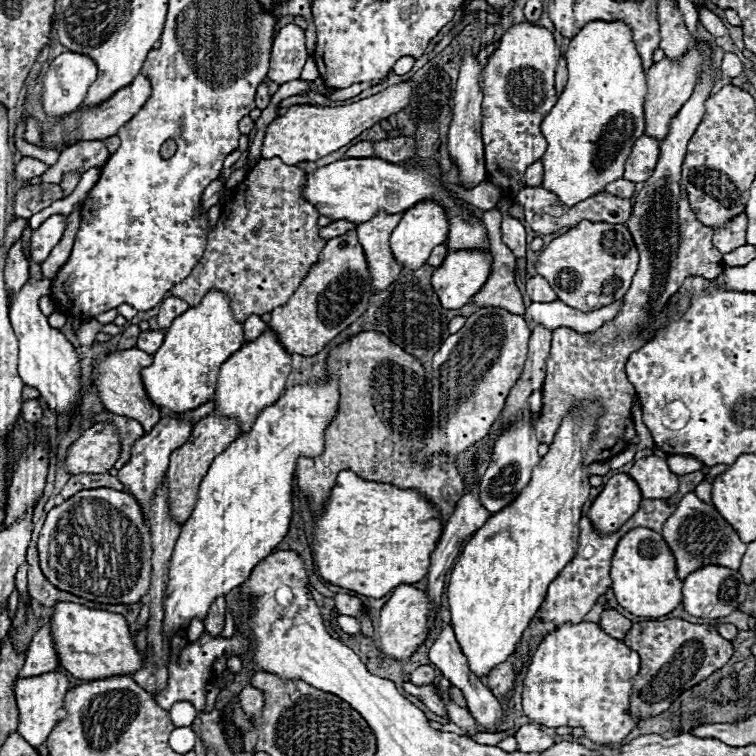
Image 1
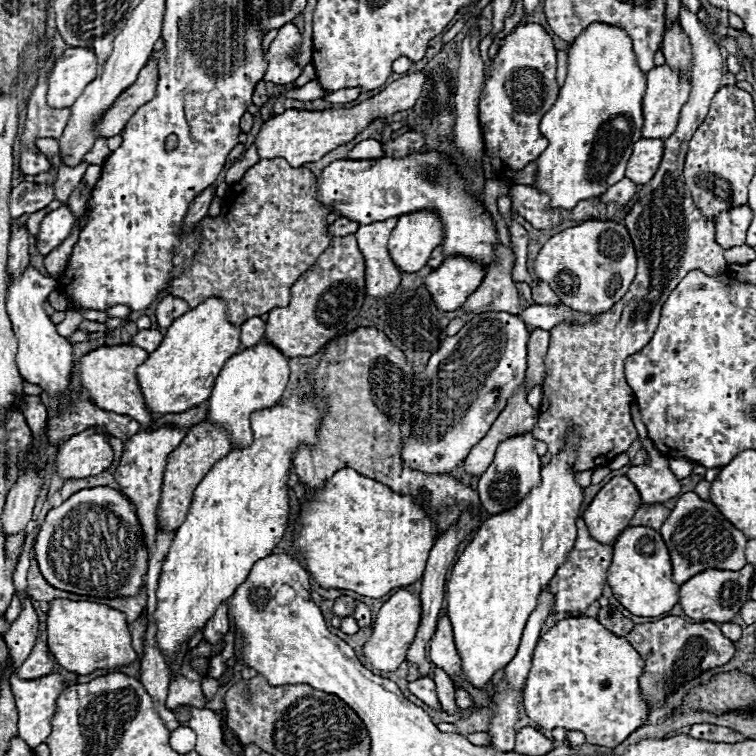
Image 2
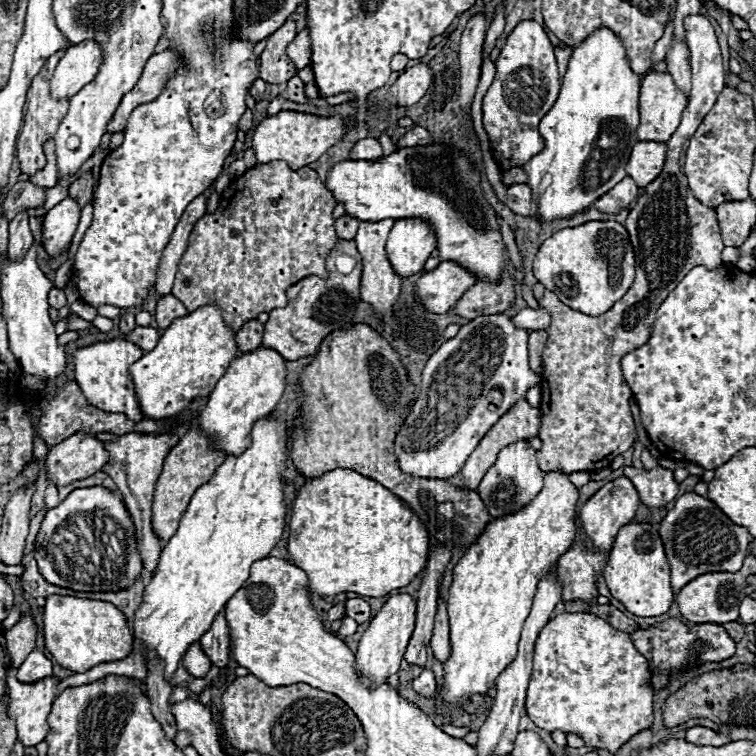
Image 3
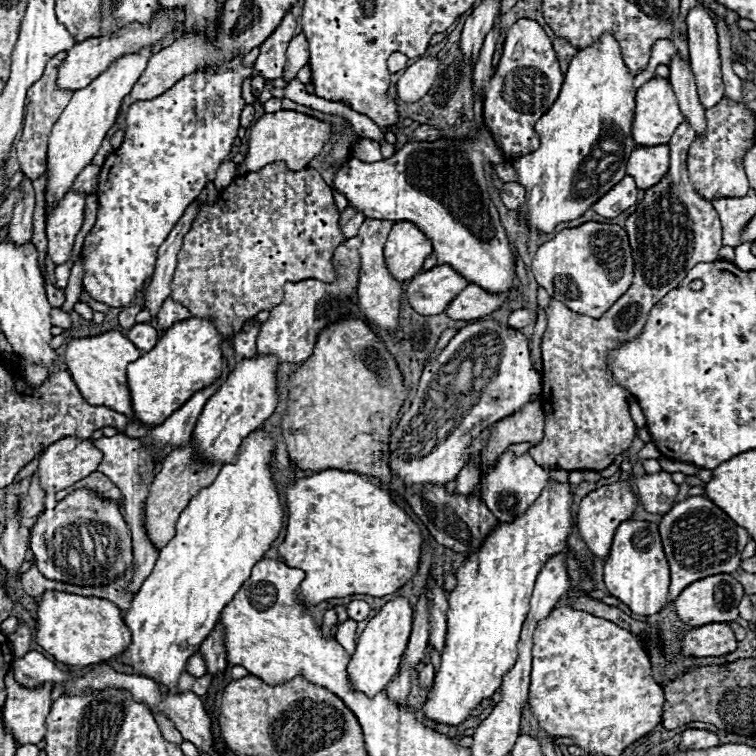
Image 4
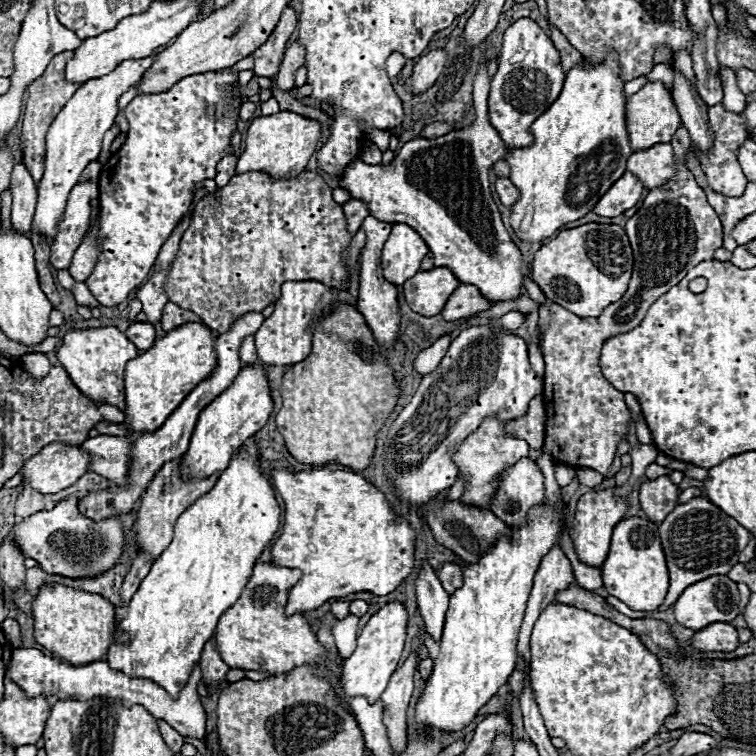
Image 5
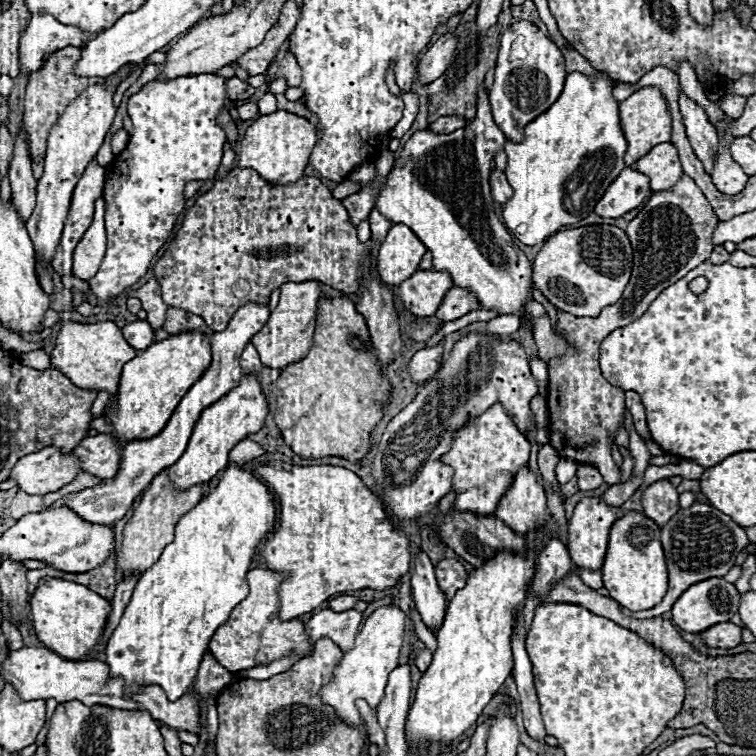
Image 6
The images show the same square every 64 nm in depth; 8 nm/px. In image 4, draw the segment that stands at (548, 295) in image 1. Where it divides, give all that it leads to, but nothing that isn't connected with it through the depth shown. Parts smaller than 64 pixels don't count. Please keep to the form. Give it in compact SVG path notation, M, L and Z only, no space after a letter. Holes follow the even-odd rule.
M698 4L696 8L690 10L686 16L688 24L688 46L690 46L690 64L692 72L696 78L696 88L698 88L698 100L700 104L708 110L716 106L724 94L724 84L722 84L722 70L720 70L720 52L718 52L718 36L716 36L716 26L714 20L710 18L708 10ZM684 120L670 146L670 168L666 176L644 192L638 208L626 220L626 232L633 250L634 276L628 292L600 318L590 318L572 312L558 300L550 300L546 308L548 328L542 336L542 408L546 416L544 438L536 448L530 448L532 458L542 468L550 470L604 470L618 454L630 448L636 426L630 416L628 390L616 384L608 370L608 354L624 342L638 338L644 332L650 310L672 288L680 284L690 268L698 262L716 262L722 244L722 226L714 206L692 188L686 170L688 146L696 132Z

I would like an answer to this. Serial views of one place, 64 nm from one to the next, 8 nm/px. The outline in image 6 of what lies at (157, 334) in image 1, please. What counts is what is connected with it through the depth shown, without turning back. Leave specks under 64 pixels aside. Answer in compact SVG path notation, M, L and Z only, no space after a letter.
M136 320L136 322L130 322L122 328L124 332L124 338L136 348L136 350L144 350L148 346L154 344L154 330L152 326L146 322L146 320Z

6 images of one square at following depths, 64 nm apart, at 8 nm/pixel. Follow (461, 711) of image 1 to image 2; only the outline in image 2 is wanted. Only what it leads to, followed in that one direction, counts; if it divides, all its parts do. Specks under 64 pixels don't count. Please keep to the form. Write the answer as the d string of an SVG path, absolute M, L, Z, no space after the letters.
M434 668L432 678L434 678L434 682L436 682L438 698L440 698L442 708L444 708L448 714L458 714L460 708L458 708L458 704L454 702L454 682L450 680L450 676L448 676L444 670Z

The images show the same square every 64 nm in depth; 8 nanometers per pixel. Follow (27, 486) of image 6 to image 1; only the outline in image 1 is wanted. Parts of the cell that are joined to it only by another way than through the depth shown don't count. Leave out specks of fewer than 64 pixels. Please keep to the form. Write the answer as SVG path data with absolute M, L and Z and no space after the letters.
M98 422L70 446L66 470L70 474L106 474L114 468L120 452L122 444L114 422Z

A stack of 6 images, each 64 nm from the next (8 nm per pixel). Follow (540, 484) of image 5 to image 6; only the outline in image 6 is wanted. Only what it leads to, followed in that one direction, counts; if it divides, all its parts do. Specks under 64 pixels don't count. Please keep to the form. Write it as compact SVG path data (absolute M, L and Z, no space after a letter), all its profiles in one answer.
M522 466L516 472L506 494L500 498L494 516L510 526L518 536L524 536L550 520L544 488L530 466Z

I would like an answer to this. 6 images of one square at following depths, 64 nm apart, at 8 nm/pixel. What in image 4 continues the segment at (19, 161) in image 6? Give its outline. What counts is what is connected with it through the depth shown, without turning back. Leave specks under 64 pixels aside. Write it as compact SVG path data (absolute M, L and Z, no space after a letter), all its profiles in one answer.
M24 178L20 182L20 186L24 188L24 196L20 196L20 200L16 200L14 206L14 216L8 222L8 240L14 246L22 246L32 242L32 212L34 212L34 190L32 190L32 182L28 178Z

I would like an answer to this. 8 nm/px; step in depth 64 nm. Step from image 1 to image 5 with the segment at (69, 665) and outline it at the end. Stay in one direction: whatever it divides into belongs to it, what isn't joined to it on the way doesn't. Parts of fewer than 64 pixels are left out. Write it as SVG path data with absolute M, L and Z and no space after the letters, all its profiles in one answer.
M44 584L34 598L32 614L36 642L72 666L106 660L108 650L116 640L116 606L98 594L82 592L60 584Z

